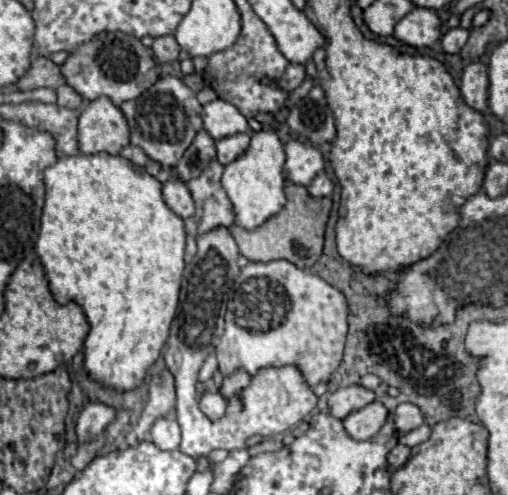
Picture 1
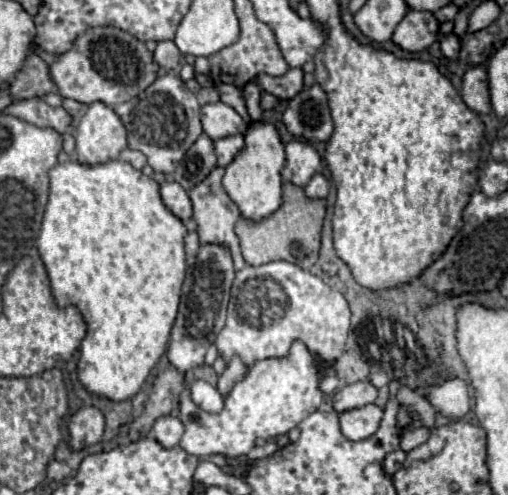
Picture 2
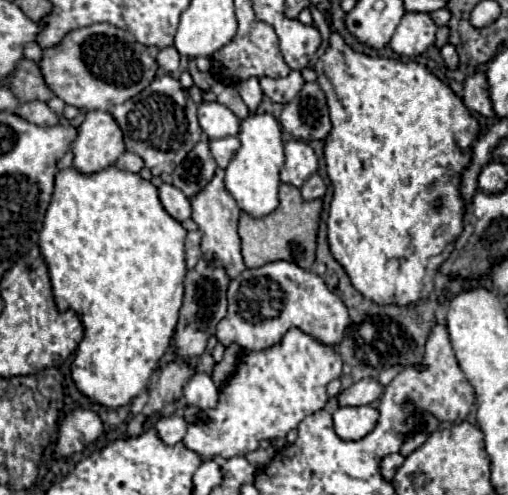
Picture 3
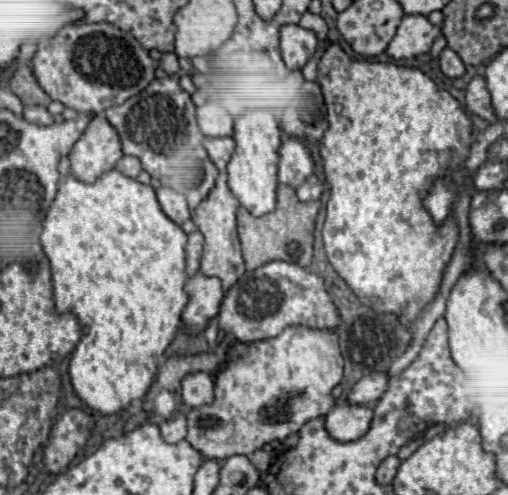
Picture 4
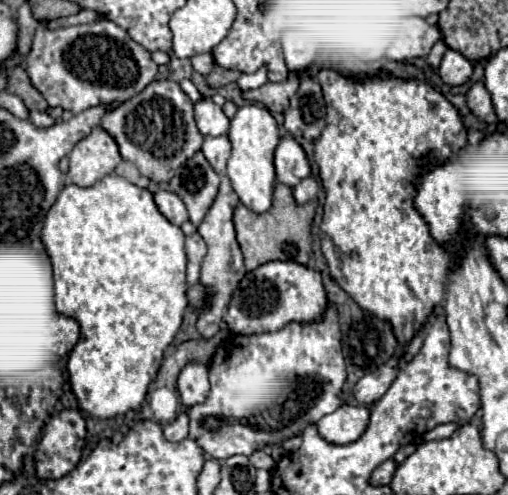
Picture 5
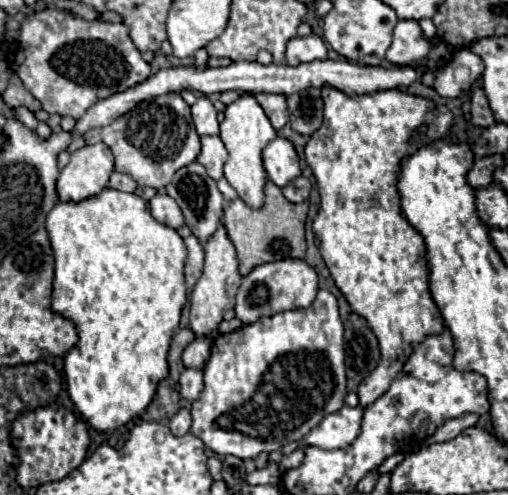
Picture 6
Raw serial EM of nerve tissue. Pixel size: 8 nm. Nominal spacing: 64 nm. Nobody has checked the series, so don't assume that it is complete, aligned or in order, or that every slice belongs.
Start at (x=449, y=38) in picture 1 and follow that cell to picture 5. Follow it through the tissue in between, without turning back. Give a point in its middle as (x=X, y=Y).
(x=454, y=70)

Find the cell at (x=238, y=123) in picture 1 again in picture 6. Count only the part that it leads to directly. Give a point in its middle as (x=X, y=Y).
(x=206, y=119)

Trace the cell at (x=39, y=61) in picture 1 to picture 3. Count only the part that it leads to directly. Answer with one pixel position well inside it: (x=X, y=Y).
(x=27, y=86)

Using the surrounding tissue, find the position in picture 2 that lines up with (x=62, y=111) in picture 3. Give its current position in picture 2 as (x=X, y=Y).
(x=62, y=111)

